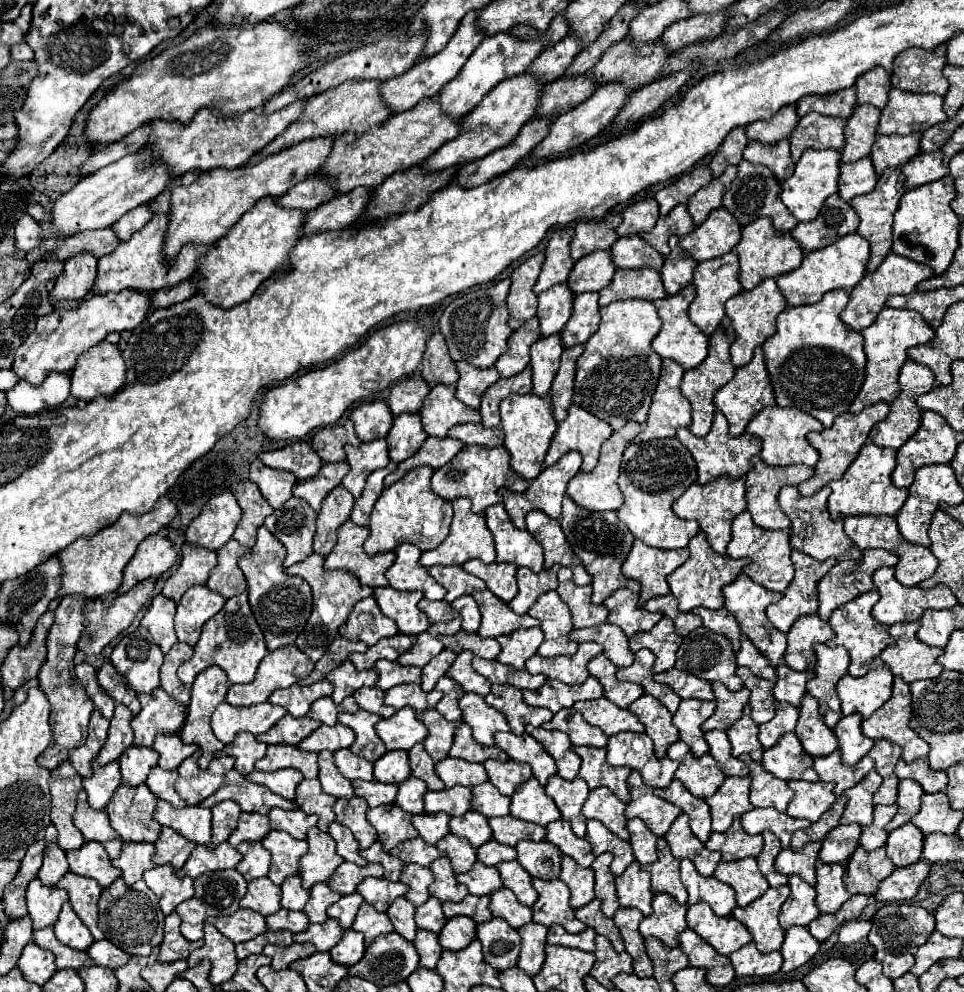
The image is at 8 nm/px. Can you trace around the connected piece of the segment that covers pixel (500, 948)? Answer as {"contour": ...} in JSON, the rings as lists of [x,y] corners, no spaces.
{"contour":[[[494,917],[476,929],[476,937],[482,943],[484,959],[496,971],[516,967],[520,953],[520,935],[500,917]]]}

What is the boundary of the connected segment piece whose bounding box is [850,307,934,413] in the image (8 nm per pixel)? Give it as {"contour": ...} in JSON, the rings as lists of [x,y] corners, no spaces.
{"contour":[[[882,309],[876,321],[862,331],[864,335],[864,353],[868,357],[866,363],[866,381],[850,405],[852,413],[862,411],[864,407],[870,407],[878,401],[892,403],[898,393],[900,393],[900,383],[898,383],[898,373],[904,361],[908,359],[908,349],[920,343],[928,343],[934,339],[934,331],[928,327],[928,323],[914,311],[910,309]]]}

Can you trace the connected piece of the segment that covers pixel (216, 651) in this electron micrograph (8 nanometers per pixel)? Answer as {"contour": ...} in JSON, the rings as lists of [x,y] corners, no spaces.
{"contour":[[[242,593],[238,597],[228,599],[224,609],[218,615],[214,615],[214,619],[208,619],[208,623],[202,627],[200,641],[194,645],[194,655],[192,655],[192,659],[188,659],[186,663],[180,665],[178,679],[190,687],[200,671],[204,671],[206,667],[216,663],[218,667],[222,667],[226,671],[230,683],[250,683],[266,653],[268,653],[268,649],[264,645],[262,629],[250,611],[246,593]]]}

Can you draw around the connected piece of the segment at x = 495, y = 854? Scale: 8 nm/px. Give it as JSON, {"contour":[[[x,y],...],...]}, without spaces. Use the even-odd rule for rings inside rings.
{"contour":[[[488,841],[482,847],[476,849],[478,853],[478,861],[486,863],[486,865],[498,865],[500,861],[512,861],[516,859],[516,849],[510,845],[502,845],[496,841]]]}

